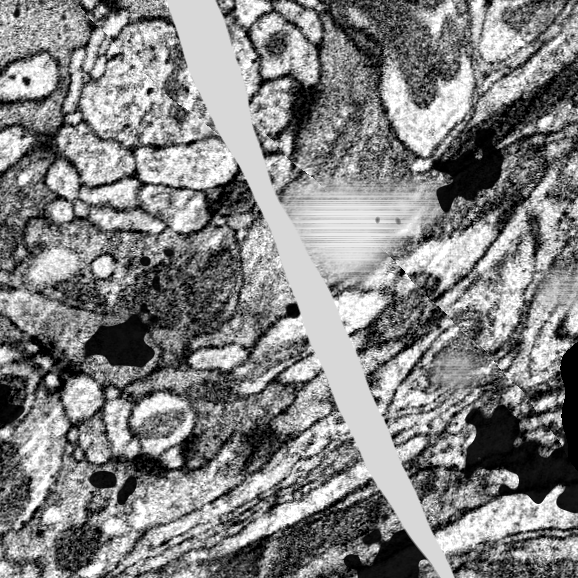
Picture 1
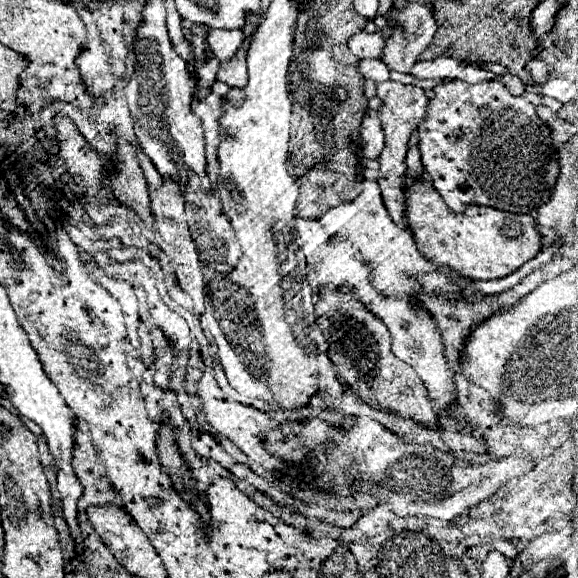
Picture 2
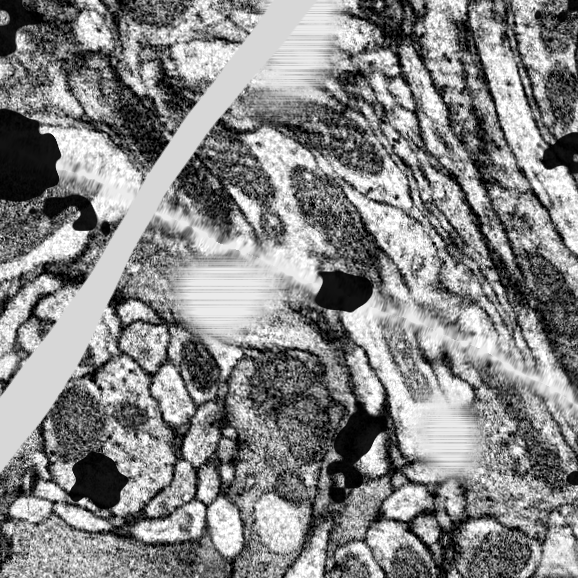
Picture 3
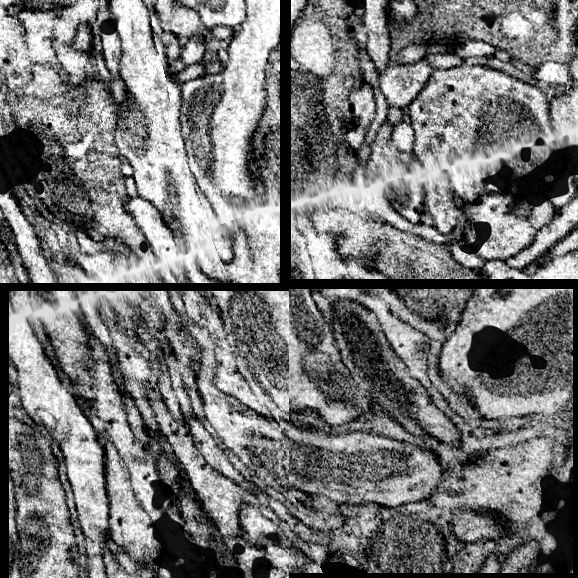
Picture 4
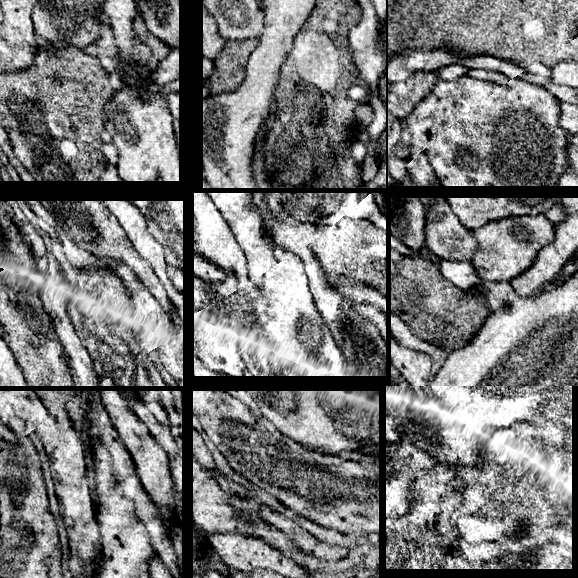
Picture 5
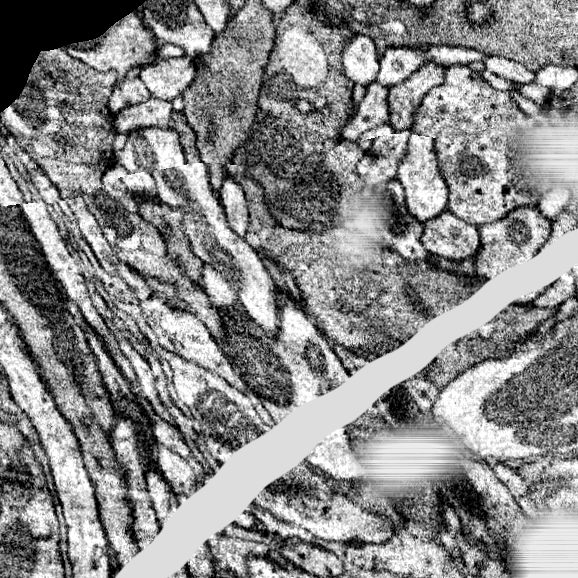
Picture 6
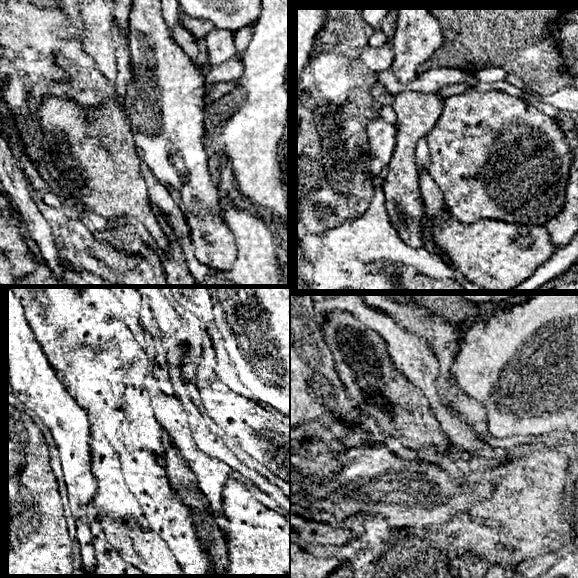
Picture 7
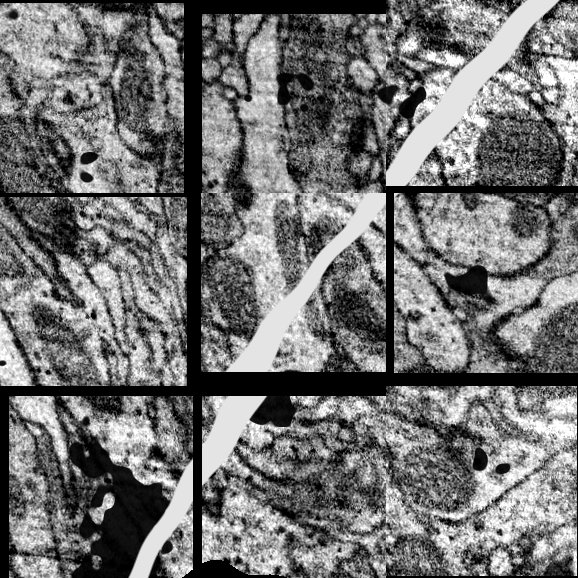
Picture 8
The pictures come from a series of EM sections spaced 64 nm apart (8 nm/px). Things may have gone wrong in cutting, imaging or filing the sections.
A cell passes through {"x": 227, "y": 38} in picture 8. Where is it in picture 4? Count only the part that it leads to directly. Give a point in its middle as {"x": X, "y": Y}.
{"x": 193, "y": 53}

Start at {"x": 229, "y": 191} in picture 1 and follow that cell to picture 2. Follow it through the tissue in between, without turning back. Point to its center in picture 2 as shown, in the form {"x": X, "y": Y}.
{"x": 403, "y": 109}

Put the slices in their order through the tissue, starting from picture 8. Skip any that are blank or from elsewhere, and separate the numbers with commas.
8, 2, 7, 4, 5, 3, 6, 1

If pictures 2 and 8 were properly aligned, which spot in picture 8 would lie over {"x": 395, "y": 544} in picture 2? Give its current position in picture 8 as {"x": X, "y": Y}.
{"x": 399, "y": 545}

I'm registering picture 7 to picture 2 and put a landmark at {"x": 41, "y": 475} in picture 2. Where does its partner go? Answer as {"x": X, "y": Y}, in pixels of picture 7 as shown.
{"x": 50, "y": 471}

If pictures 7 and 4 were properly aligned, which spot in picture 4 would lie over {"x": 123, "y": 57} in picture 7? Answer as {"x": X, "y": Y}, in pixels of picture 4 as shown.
{"x": 111, "y": 69}

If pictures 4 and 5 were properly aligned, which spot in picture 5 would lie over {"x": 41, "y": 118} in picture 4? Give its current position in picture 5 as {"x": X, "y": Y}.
{"x": 28, "y": 101}

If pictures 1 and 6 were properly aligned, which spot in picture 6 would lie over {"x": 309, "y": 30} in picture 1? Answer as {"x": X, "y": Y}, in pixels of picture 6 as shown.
{"x": 549, "y": 293}

